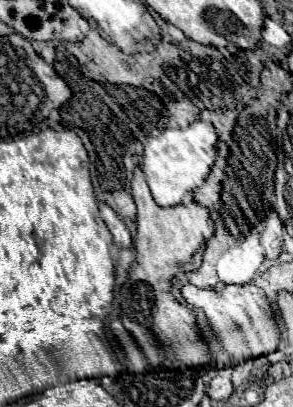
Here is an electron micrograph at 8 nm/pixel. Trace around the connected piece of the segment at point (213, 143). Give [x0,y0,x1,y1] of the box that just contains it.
[141,122,217,206]

